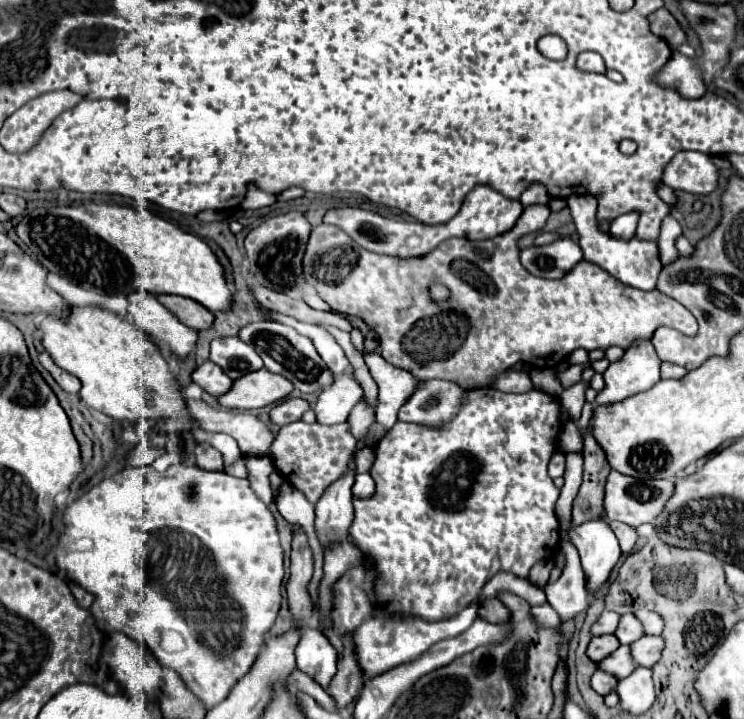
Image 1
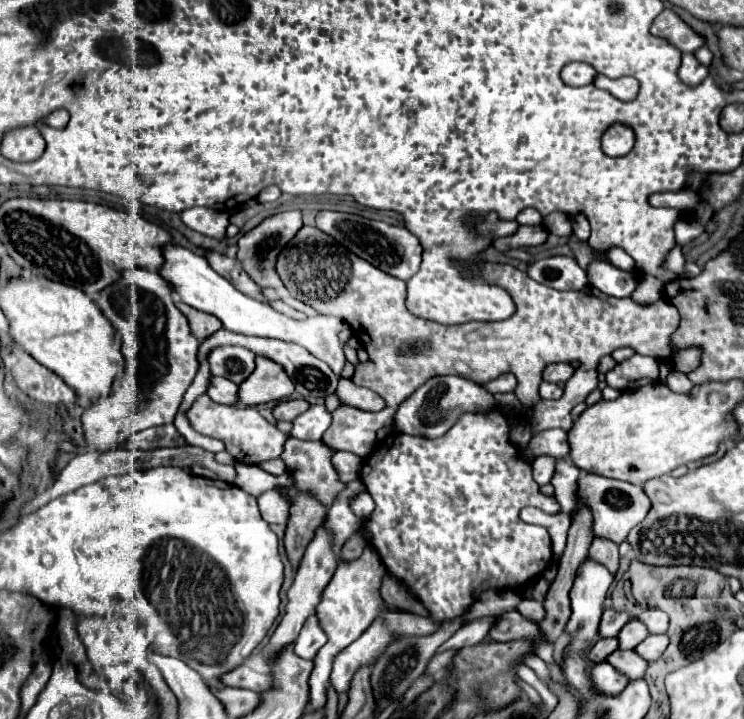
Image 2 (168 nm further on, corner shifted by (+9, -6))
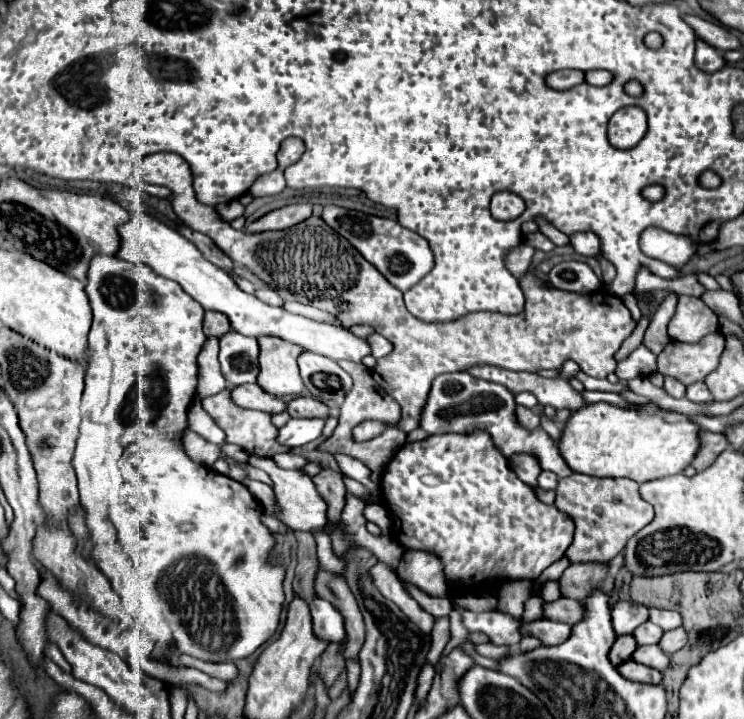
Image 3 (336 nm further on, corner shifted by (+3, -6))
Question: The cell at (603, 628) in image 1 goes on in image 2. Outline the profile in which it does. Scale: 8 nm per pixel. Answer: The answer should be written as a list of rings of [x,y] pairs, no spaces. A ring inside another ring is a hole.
[[[612,608],[604,610],[602,622],[600,622],[600,638],[616,636],[630,620],[632,620],[632,616],[626,614],[626,612],[616,612],[616,610],[612,610]]]

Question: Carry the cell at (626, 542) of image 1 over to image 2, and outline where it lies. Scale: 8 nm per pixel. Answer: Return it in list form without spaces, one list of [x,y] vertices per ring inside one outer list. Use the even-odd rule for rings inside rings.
[[[594,538],[586,558],[606,566],[610,570],[610,574],[616,574],[616,570],[618,570],[618,546],[604,538]]]

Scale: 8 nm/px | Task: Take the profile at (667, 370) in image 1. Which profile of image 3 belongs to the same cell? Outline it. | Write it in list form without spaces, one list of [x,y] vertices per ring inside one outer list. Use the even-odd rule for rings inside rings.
[[[704,382],[690,384],[686,388],[686,398],[692,400],[692,402],[708,402],[708,400],[712,400],[712,396],[710,396],[710,392],[708,392],[708,388],[706,388]]]

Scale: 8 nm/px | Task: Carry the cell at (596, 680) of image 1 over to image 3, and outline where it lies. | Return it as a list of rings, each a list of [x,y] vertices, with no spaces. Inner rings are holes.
[[[622,662],[622,666],[616,666],[616,670],[624,676],[624,678],[628,678],[628,680],[632,680],[632,682],[642,682],[642,684],[660,684],[660,680],[662,680],[662,674],[658,672],[658,670],[652,670],[652,668],[648,668],[648,666],[642,666],[642,664],[638,664],[638,662]]]

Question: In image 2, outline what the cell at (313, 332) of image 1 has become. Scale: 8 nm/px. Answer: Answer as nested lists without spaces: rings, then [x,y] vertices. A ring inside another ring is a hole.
[[[170,242],[162,246],[164,250],[164,266],[160,268],[160,276],[172,284],[180,300],[196,310],[202,310],[206,314],[216,316],[222,326],[230,332],[236,334],[246,334],[246,336],[260,336],[260,338],[276,338],[292,344],[300,344],[306,348],[312,356],[324,360],[336,374],[342,372],[346,364],[346,356],[342,350],[342,342],[338,340],[338,332],[342,330],[342,320],[336,316],[308,316],[304,320],[294,320],[290,316],[284,316],[270,308],[264,302],[258,302],[240,290],[236,290],[226,278],[216,274],[206,258],[194,254],[192,250]]]

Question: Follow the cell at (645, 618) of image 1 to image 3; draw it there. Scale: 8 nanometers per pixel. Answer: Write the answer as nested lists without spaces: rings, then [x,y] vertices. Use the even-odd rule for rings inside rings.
[[[652,608],[650,610],[650,622],[654,622],[656,626],[660,626],[662,630],[674,630],[682,624],[682,618],[676,610],[658,610]]]

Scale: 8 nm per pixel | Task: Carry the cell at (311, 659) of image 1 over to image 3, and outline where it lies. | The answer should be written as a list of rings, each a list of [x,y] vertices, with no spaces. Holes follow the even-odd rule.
[[[314,598],[310,602],[310,612],[312,612],[312,624],[314,624],[316,638],[328,644],[338,644],[346,638],[342,616],[330,602]]]

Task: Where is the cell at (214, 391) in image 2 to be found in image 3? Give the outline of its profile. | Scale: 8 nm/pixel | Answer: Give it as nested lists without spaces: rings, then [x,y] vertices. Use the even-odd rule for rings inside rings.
[[[242,384],[242,386],[234,386],[230,390],[230,396],[234,398],[234,402],[242,408],[254,408],[254,410],[264,410],[268,414],[278,414],[282,410],[286,410],[286,404],[280,398],[274,398],[270,394],[266,394],[258,384]]]

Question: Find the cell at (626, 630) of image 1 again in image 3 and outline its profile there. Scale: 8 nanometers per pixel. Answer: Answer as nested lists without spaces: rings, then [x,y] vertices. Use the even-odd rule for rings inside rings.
[[[644,622],[642,626],[638,626],[638,630],[634,630],[634,638],[636,638],[636,642],[638,642],[638,646],[642,646],[642,644],[656,644],[658,640],[660,640],[660,636],[662,636],[662,628],[658,628],[656,624],[652,624],[652,622]]]

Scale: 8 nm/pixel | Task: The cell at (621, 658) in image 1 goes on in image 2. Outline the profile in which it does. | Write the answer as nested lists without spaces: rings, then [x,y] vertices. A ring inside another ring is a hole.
[[[616,650],[608,656],[608,662],[616,666],[616,670],[620,670],[622,674],[628,674],[628,678],[632,680],[644,678],[648,668],[648,662],[644,662],[644,658],[640,658],[634,650]]]

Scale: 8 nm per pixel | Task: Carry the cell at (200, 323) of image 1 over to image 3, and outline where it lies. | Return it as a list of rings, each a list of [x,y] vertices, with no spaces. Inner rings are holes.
[[[204,312],[204,334],[206,336],[224,336],[230,330],[230,322],[222,312]]]

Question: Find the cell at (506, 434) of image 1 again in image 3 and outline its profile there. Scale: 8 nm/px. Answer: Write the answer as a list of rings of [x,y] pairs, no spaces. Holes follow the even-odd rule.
[[[484,430],[470,434],[438,434],[406,442],[382,472],[380,498],[392,516],[390,536],[404,552],[422,550],[434,554],[442,562],[450,586],[462,584],[490,590],[490,586],[498,586],[506,580],[534,582],[550,564],[564,556],[574,534],[574,520],[562,514],[554,504],[540,502],[534,488],[516,476],[506,456],[502,456]]]

